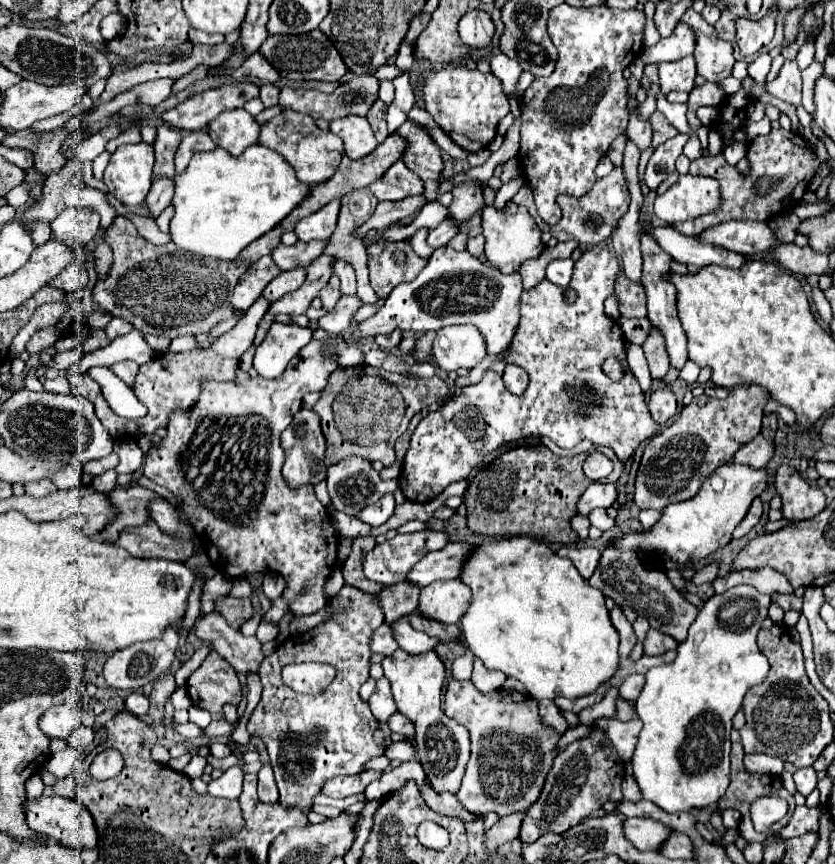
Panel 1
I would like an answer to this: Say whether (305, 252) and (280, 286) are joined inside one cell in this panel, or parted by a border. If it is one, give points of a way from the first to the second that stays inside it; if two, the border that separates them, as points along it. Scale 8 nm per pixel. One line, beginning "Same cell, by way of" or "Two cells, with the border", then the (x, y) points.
Two cells, with the border (281, 270), (292, 270), (294, 269), (294, 267), (306, 268)

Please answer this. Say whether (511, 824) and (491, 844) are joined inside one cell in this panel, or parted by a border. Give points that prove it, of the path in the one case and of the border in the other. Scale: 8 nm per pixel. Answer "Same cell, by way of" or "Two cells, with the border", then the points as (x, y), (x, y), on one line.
Same cell, by way of (501, 836)

